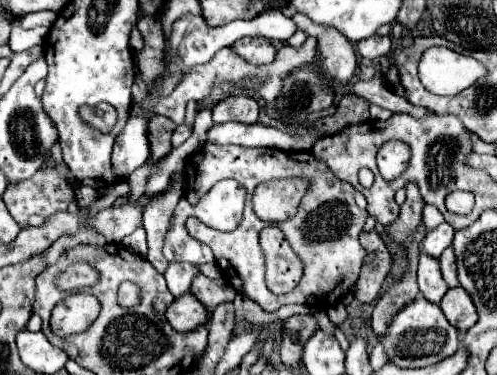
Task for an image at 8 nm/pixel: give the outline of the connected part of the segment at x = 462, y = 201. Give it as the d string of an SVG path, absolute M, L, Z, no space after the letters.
M451 192L445 198L445 204L455 214L467 214L473 208L473 194L471 192Z

